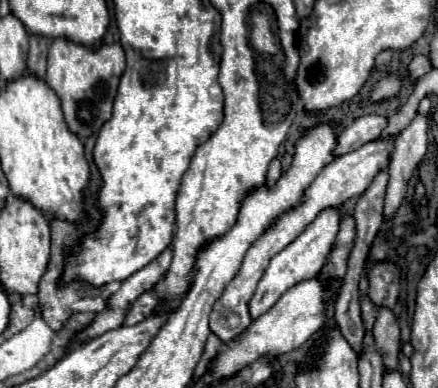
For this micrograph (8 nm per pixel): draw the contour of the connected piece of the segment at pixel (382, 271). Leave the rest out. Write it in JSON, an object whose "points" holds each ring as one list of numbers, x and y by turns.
{"points":[[395,262,377,264,369,272,369,298,377,306,395,306,401,292,401,270]]}

